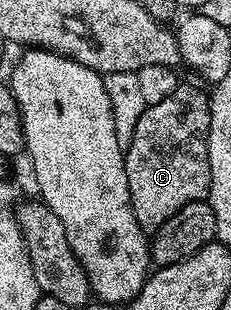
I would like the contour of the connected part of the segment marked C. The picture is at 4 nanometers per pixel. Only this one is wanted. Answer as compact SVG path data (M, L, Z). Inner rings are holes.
M181 82L170 97L145 106L142 117L134 129L134 137L124 153L126 181L130 185L130 201L134 217L146 233L156 231L182 205L199 199L207 200L210 189L210 157L208 156L208 130L210 129L210 95L200 87Z

